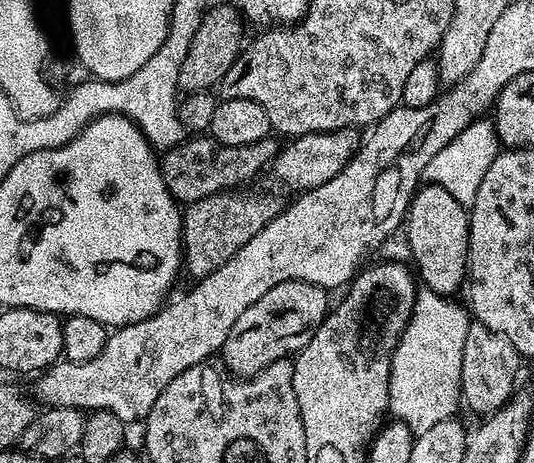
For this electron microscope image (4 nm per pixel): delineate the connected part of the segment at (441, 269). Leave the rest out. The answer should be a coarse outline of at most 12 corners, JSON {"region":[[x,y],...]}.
{"region":[[426,183],[404,240],[425,288],[449,298],[470,260],[470,215]]}

